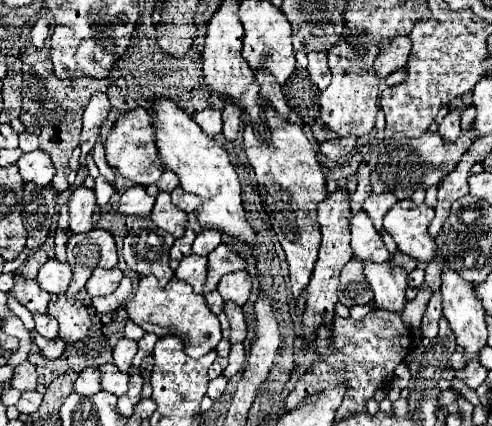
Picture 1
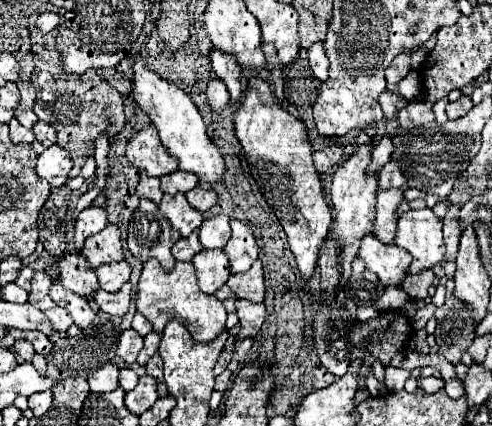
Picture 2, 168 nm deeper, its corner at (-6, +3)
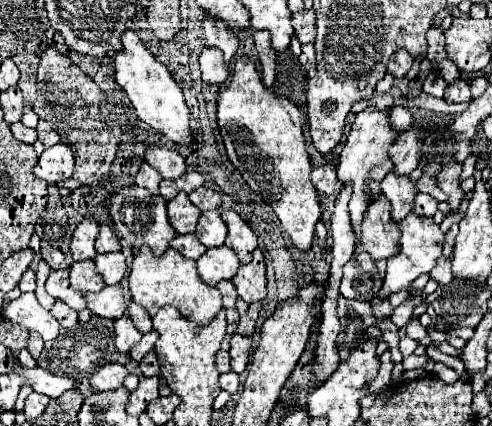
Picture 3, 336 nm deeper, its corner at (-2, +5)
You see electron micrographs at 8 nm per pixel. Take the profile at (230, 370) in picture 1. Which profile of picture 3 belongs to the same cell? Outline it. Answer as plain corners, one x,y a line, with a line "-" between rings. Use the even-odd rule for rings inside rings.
234,335
232,343
230,343
230,355
232,355
232,371
242,373
244,367
248,365
248,343
250,337
242,337
242,335

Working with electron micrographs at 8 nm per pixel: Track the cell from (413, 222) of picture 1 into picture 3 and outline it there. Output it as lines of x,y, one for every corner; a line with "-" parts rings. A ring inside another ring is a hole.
408,213
402,221
398,221
398,227
400,227
400,253
392,255
388,259
384,285
378,293
380,299
388,299
396,291
408,291
412,281
422,273
430,273
430,269
436,265
438,257
442,255
444,233
440,231
440,227
432,219
418,217
416,213

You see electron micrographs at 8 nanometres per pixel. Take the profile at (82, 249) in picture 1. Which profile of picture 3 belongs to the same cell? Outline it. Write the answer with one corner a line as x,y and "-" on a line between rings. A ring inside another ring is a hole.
100,225
100,233
96,237
96,251
110,253
110,251
118,251
118,249
120,249
120,241
118,241
116,233
108,225

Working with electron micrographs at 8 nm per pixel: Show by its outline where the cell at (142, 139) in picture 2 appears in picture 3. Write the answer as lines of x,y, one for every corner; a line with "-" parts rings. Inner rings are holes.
152,147
144,157
164,179
178,179
186,173
186,161
180,153
168,147

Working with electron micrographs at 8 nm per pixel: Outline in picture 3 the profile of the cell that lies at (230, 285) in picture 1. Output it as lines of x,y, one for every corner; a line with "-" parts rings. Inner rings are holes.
260,249
254,251
254,259
248,265
242,265
238,269
232,283
246,303
256,303
266,297
266,265

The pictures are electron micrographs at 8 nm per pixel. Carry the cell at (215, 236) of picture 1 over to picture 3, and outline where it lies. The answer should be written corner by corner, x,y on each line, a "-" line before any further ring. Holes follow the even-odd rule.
204,211
200,221
198,221
198,227
196,227
196,235
198,239
206,245
206,247
220,247
224,245
224,239
226,239
226,223
222,221
220,217
220,211

